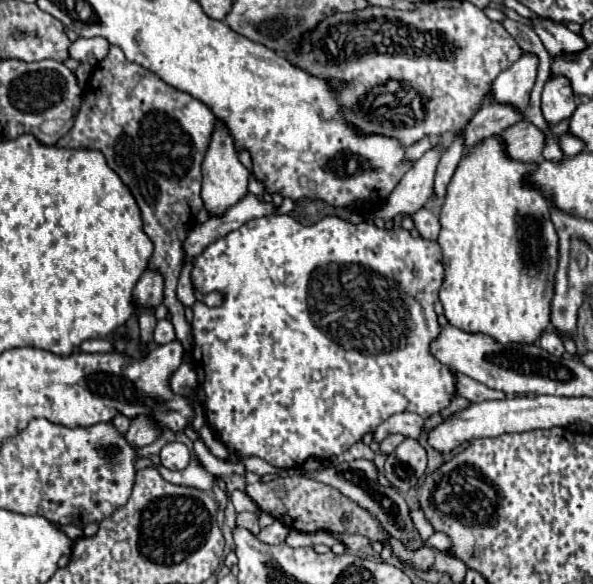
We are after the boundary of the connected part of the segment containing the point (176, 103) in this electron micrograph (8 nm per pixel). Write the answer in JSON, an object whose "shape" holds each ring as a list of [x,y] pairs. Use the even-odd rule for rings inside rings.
{"shape":[[[110,47],[102,63],[94,67],[82,99],[74,127],[56,145],[102,151],[108,165],[130,187],[142,211],[144,233],[154,243],[148,267],[164,275],[164,303],[172,315],[176,337],[188,351],[192,347],[192,327],[186,323],[184,307],[176,299],[176,283],[184,263],[182,241],[202,211],[200,165],[212,139],[216,117],[202,101],[168,87],[154,73],[130,63],[120,47]]]}

